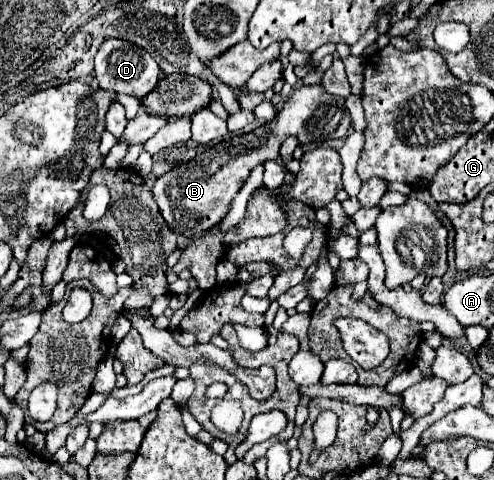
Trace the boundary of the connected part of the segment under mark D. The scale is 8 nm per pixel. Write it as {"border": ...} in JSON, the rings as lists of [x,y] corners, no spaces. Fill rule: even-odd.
{"border":[[[109,38],[101,44],[101,48],[95,56],[95,78],[99,80],[99,86],[103,90],[123,92],[123,94],[129,94],[129,96],[135,96],[141,100],[157,86],[159,74],[161,74],[161,68],[151,58],[151,54],[127,40]]]}

